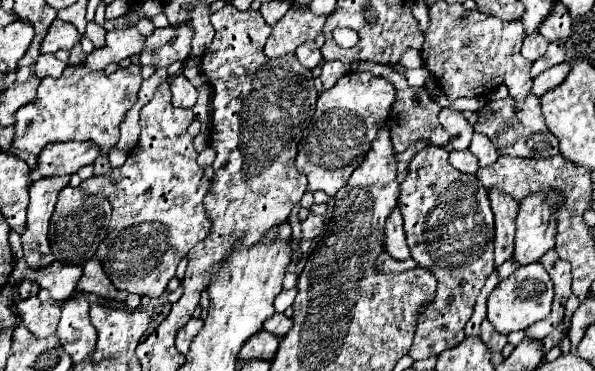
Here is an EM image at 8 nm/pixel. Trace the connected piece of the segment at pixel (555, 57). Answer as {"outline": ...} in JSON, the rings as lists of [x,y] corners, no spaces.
{"outline":[[[552,41],[548,45],[548,51],[538,61],[534,61],[532,75],[538,77],[542,71],[546,71],[546,69],[562,63],[564,59],[566,59],[566,45],[564,45],[564,41]]]}

